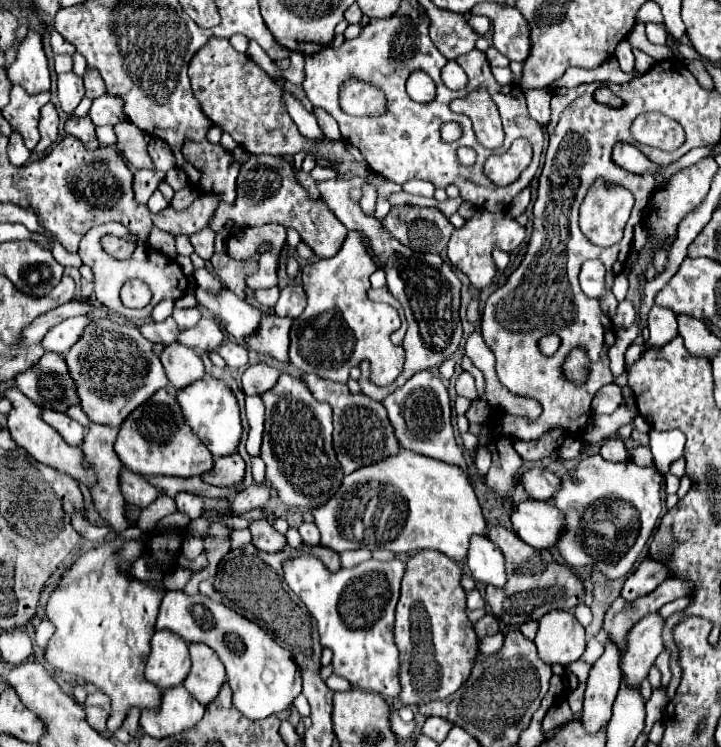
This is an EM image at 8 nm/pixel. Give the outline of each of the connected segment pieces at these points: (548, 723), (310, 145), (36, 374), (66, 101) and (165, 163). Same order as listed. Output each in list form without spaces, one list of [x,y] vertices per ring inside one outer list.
[[[562,700],[555,703],[555,705],[553,705],[546,713],[542,721],[542,730],[545,731],[545,729],[548,729],[548,731],[550,731],[561,723],[567,723],[572,719],[580,719],[581,717],[581,714],[578,716],[574,715],[568,705],[568,702]]]
[[[211,39],[201,51],[197,51],[193,63],[189,65],[189,79],[203,113],[213,121],[213,125],[227,131],[247,153],[283,157],[305,151],[313,157],[327,157],[333,163],[333,169],[337,169],[337,149],[355,149],[349,143],[333,141],[329,137],[319,141],[305,139],[297,131],[297,125],[289,119],[287,111],[281,107],[283,91],[253,59],[249,59],[245,53],[237,53],[227,39]]]
[[[45,353],[29,371],[19,373],[15,383],[41,409],[65,411],[77,403],[73,379],[69,379],[63,355],[59,353]]]
[[[73,71],[61,73],[61,75],[57,77],[57,93],[59,93],[61,109],[69,115],[69,113],[79,105],[79,101],[81,101],[83,95],[85,95],[83,79],[81,79],[79,75],[75,75]]]
[[[151,139],[151,143],[149,143],[149,155],[151,155],[157,171],[167,173],[169,169],[175,167],[175,159],[173,159],[171,147],[169,147],[169,143],[165,143],[161,139]]]

